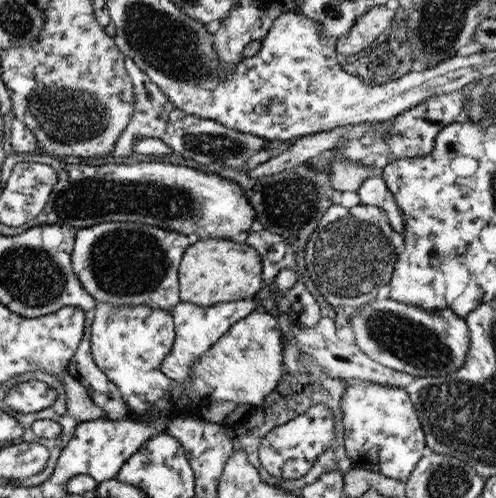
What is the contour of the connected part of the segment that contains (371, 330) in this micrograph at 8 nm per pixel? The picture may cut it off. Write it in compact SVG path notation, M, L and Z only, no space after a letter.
M390 298L385 300L375 299L361 306L360 312L350 318L356 346L364 351L372 360L382 366L398 372L405 372L417 377L441 377L452 374L463 366L470 347L468 327L464 318L454 315L454 312L445 309L442 311L422 311L420 307L406 305Z

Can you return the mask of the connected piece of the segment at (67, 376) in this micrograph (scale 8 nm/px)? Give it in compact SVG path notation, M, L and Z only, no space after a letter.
M65 369L61 374L57 374L58 379L64 385L66 394L66 408L68 408L68 414L72 417L76 417L80 422L93 421L104 418L104 411L100 407L94 405L89 392L78 381L77 377L73 376L73 373Z

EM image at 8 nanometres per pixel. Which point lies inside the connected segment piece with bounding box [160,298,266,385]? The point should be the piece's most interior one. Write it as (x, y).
(197, 329)

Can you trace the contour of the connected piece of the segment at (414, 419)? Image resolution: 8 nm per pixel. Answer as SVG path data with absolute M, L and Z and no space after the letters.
M376 382L365 386L349 383L340 408L344 425L343 443L354 467L378 472L388 478L408 478L418 461L428 452L416 409L403 388Z

